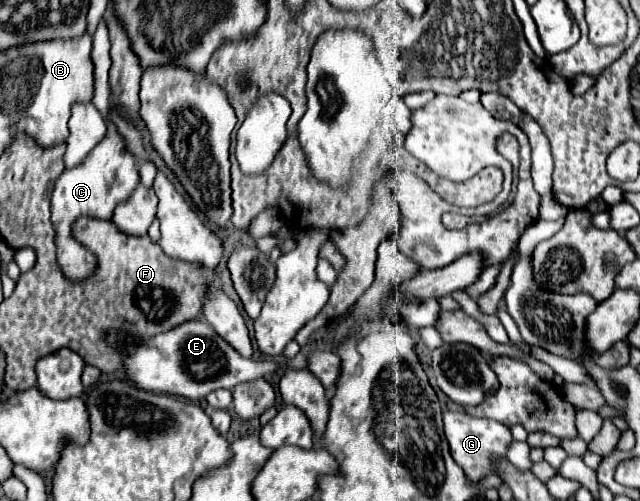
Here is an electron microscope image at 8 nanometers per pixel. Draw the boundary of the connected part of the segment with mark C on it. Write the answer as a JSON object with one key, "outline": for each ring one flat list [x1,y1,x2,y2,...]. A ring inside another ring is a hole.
{"outline":[[109,130,105,138,87,154,87,158,71,170,65,170,57,182,51,196,53,208,53,224,57,230,57,248,59,248,59,266,63,266,69,280,89,278,97,266,97,258,89,250,85,250,79,242,71,238,71,224,79,216,91,218,111,218,115,206,129,198,139,182,135,156,125,150,125,140,117,130]]}

